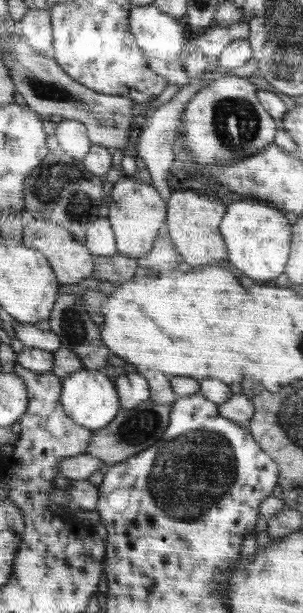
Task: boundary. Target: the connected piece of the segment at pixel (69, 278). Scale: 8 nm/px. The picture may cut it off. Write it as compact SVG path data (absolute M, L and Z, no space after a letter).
M30 222L25 226L25 244L29 248L44 252L54 271L57 272L61 285L78 285L86 278L94 276L94 254L87 244L78 240L62 240L62 246L56 250L52 242L46 238L42 240L40 234L32 234Z

